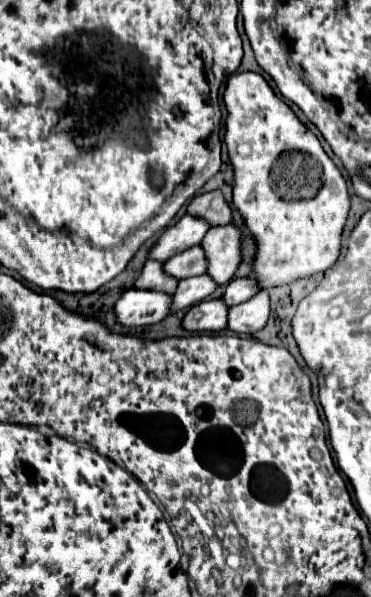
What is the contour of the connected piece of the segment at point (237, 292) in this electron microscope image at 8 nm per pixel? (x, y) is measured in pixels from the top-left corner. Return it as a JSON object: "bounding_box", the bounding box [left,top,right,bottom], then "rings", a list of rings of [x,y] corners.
{"bounding_box":[223,277,261,307],"rings":[[[241,277],[241,279],[233,279],[227,285],[227,289],[223,293],[223,299],[231,307],[231,305],[239,305],[239,303],[249,301],[259,291],[261,291],[261,285],[257,283],[257,279],[253,279],[253,277]]]}

